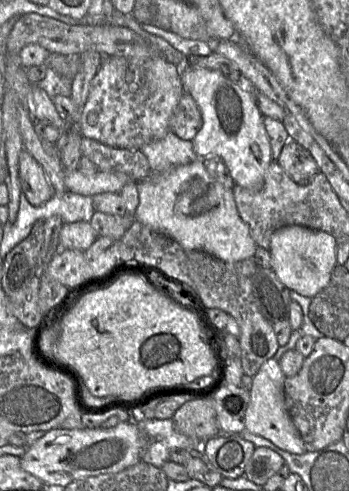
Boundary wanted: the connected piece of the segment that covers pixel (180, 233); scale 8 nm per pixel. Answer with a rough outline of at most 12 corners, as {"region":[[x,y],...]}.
{"region":[[202,159],[138,181],[134,220],[223,261],[258,245]]}

